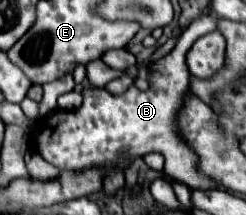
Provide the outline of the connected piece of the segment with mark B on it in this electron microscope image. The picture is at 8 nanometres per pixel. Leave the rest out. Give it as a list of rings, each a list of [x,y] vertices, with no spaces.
[[[203,16],[181,32],[169,54],[149,64],[149,88],[139,90],[131,86],[125,94],[113,96],[105,88],[85,88],[83,104],[75,110],[55,110],[47,118],[39,118],[31,130],[31,146],[39,150],[41,158],[57,166],[59,170],[81,172],[89,168],[105,170],[103,192],[115,196],[117,190],[125,186],[125,168],[133,158],[141,158],[147,152],[161,152],[165,156],[165,172],[191,188],[209,190],[217,182],[197,172],[197,158],[191,154],[189,146],[181,140],[177,132],[177,114],[183,106],[183,92],[189,90],[189,68],[185,66],[185,54],[189,46],[207,32],[217,28],[217,16]]]

